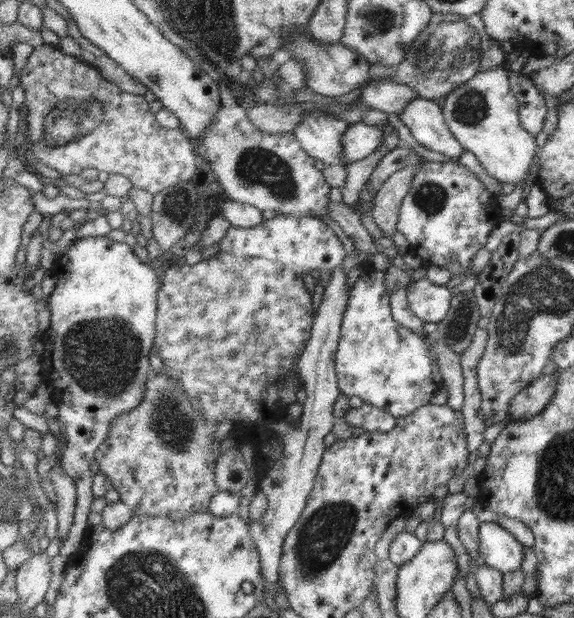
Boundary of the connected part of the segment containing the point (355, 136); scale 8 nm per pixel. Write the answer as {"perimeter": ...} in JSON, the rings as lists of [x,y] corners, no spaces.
{"perimeter":[[[363,122],[351,124],[343,139],[346,161],[359,161],[378,151],[385,139],[384,126],[366,125]]]}

